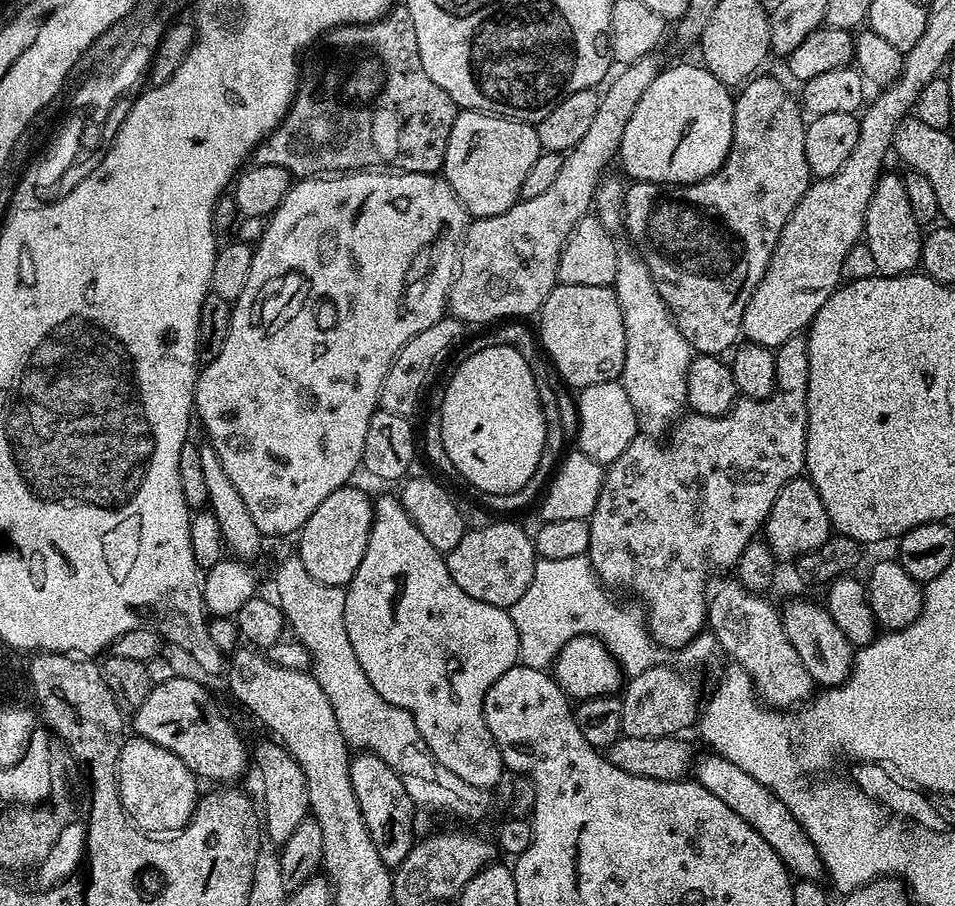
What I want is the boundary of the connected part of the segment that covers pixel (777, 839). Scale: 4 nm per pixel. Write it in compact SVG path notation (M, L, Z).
M715 754L707 755L695 761L694 779L702 786L706 786L710 794L718 794L718 798L722 798L722 802L726 802L730 810L746 818L746 822L754 826L754 830L758 830L758 834L762 834L766 842L770 842L770 846L776 851L778 858L782 858L782 862L793 877L819 881L825 875L822 858L818 858L818 850L814 850L814 842L806 838L806 832L802 830L802 826L798 826L794 814L786 810L782 798L778 798L770 789L762 786L762 782L750 778L746 770L738 770L734 762Z

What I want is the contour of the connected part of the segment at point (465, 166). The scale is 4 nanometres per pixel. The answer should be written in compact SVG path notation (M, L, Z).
M460 110L450 130L442 175L469 217L497 216L520 199L522 182L542 149L535 127L522 120L491 116L489 112Z

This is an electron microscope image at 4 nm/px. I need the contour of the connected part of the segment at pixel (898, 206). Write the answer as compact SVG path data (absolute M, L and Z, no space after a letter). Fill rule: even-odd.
M881 175L874 186L870 206L866 206L863 239L874 258L874 266L879 275L906 276L915 273L922 264L922 225L914 218L914 210L910 210L910 198L906 194L903 175L888 175Z

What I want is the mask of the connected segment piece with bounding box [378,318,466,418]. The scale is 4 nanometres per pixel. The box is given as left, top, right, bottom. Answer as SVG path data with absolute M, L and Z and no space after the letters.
M445 318L440 320L430 330L422 330L422 334L414 334L406 346L396 354L396 360L390 366L386 378L380 387L380 398L378 401L379 411L398 414L409 418L415 417L416 407L436 372L436 367L444 360L444 355L460 340L460 335L466 331L463 320Z

